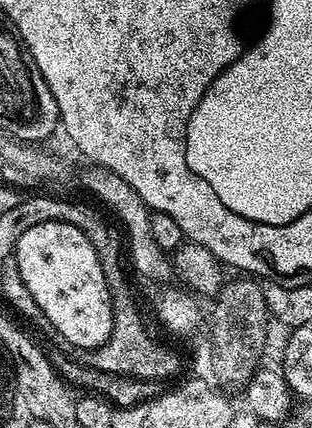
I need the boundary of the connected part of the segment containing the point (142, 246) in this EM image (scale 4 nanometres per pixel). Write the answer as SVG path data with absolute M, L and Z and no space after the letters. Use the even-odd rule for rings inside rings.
M91 166L91 169L84 174L83 184L101 203L108 204L119 215L119 220L123 223L125 244L129 249L130 267L132 264L147 280L170 281L167 279L172 279L173 276L173 260L168 253L161 250L161 246L157 246L157 242L153 242L153 233L149 230L152 209L147 207L141 194L137 194L137 190L133 190L133 186L129 186L129 182L125 182L125 178L113 174L108 168L98 166ZM125 231L127 231L127 236Z

